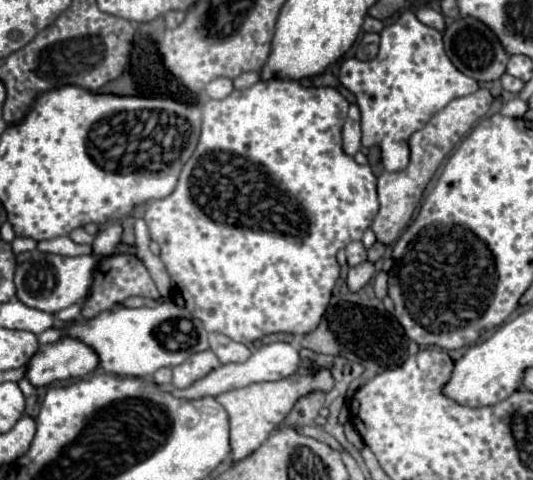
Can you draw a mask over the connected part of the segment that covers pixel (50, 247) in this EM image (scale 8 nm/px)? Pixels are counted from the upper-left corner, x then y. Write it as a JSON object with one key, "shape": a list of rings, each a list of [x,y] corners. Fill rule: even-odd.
{"shape":[[[59,237],[51,241],[41,241],[37,245],[39,251],[43,253],[53,253],[53,255],[87,255],[91,253],[91,247],[87,245],[77,245],[69,237]]]}

